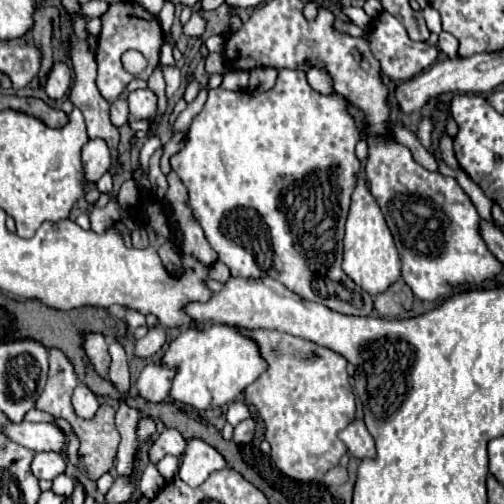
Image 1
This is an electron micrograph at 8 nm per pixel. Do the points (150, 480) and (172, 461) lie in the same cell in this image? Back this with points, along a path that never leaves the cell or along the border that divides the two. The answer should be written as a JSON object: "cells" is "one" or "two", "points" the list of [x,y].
{"cells":"two","points":[[156,465],[156,468],[158,468],[158,472],[160,472],[160,474],[165,478],[166,482]]}

